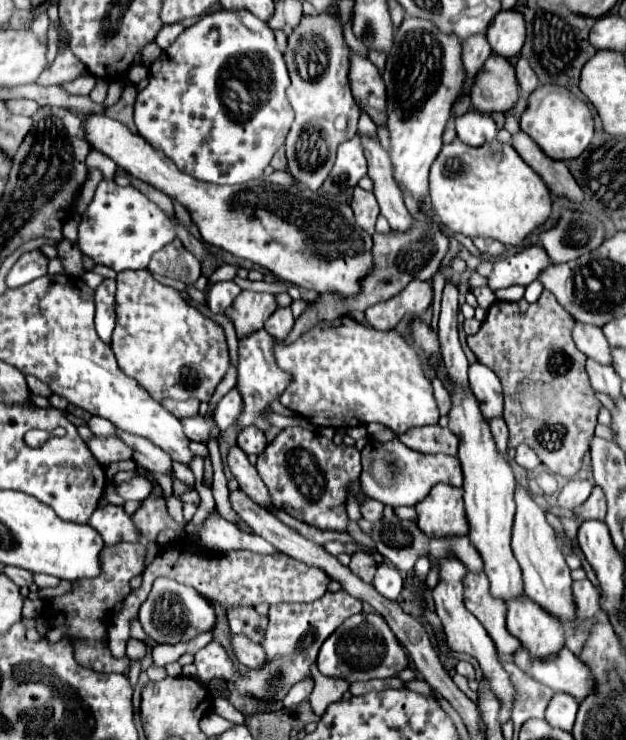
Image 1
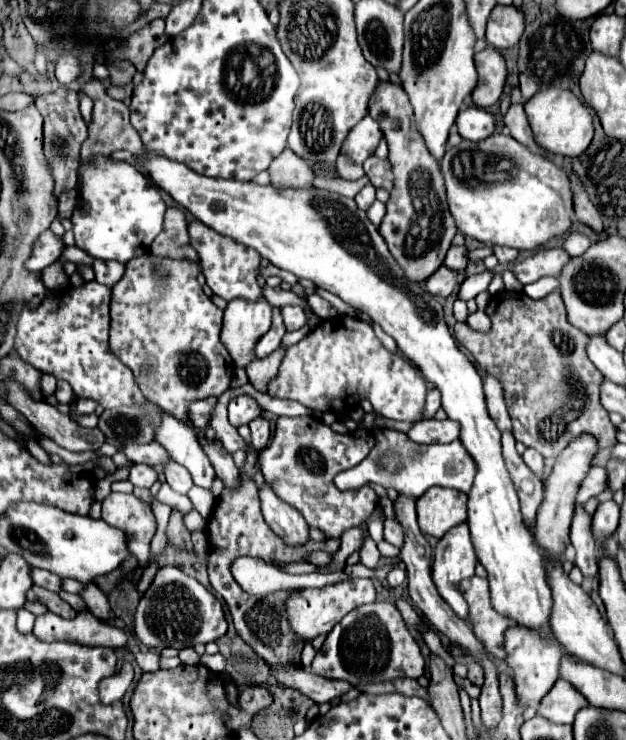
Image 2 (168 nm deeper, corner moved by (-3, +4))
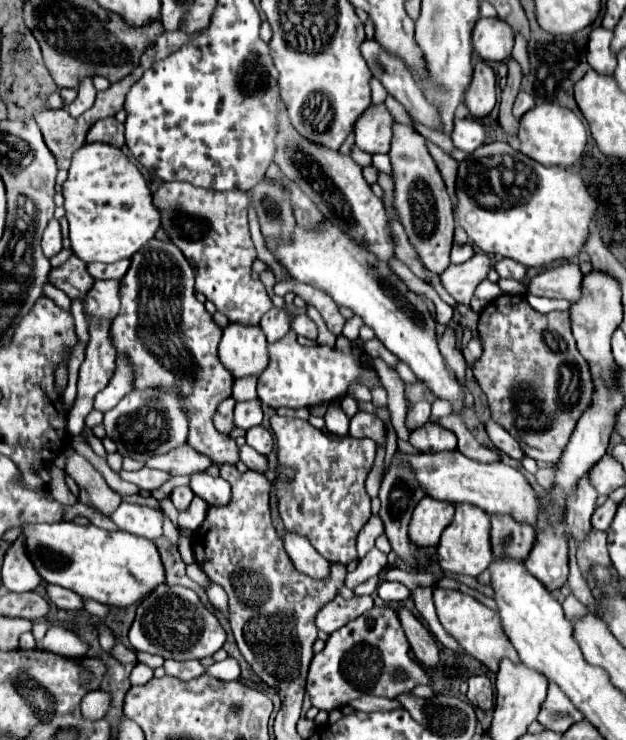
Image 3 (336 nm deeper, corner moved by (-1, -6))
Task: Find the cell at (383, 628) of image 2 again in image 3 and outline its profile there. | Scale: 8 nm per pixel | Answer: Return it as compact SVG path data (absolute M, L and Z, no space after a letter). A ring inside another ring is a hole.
M374 606L366 612L366 616L358 616L358 620L352 620L346 628L334 632L326 640L324 650L314 654L306 680L306 692L310 694L312 706L330 712L364 694L396 698L402 692L410 692L418 684L430 684L430 678L426 670L412 660L410 644L404 636L398 614L388 606ZM400 674L406 678L396 680Z

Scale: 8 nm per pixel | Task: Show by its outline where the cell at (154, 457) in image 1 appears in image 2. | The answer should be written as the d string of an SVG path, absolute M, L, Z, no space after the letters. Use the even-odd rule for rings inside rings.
M168 462L164 466L164 474L166 474L166 482L170 484L170 488L178 494L186 494L194 486L190 472L176 462Z

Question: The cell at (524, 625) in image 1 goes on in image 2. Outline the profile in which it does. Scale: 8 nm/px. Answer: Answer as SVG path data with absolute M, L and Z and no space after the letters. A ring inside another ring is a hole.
M514 626L514 628L508 628L504 634L504 650L508 654L506 664L512 668L512 680L514 680L518 704L528 706L528 704L540 702L558 678L562 648L556 642L548 642L548 640L544 642L532 630L524 630L522 626Z

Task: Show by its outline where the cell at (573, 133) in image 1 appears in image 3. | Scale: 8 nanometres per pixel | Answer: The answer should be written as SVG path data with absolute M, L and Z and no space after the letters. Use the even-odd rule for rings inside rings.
M544 102L526 112L526 116L520 118L518 138L520 138L520 152L546 166L568 168L582 156L586 148L586 128L582 120L570 108L564 108L556 102Z

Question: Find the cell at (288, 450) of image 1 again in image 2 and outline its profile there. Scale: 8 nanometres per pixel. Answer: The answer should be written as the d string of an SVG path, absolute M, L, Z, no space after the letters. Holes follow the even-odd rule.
M280 416L272 442L260 452L260 468L276 496L294 506L310 528L322 530L326 538L340 538L348 528L360 526L370 518L378 506L378 496L368 484L340 492L334 486L334 476L360 464L372 446L374 434L370 430L338 434L316 416Z

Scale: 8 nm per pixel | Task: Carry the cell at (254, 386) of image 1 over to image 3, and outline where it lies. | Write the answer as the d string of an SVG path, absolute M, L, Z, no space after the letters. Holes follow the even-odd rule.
M272 308L270 312L266 312L260 320L260 328L264 330L268 344L278 342L282 336L288 334L290 330L290 318L286 316L286 312L282 308Z

